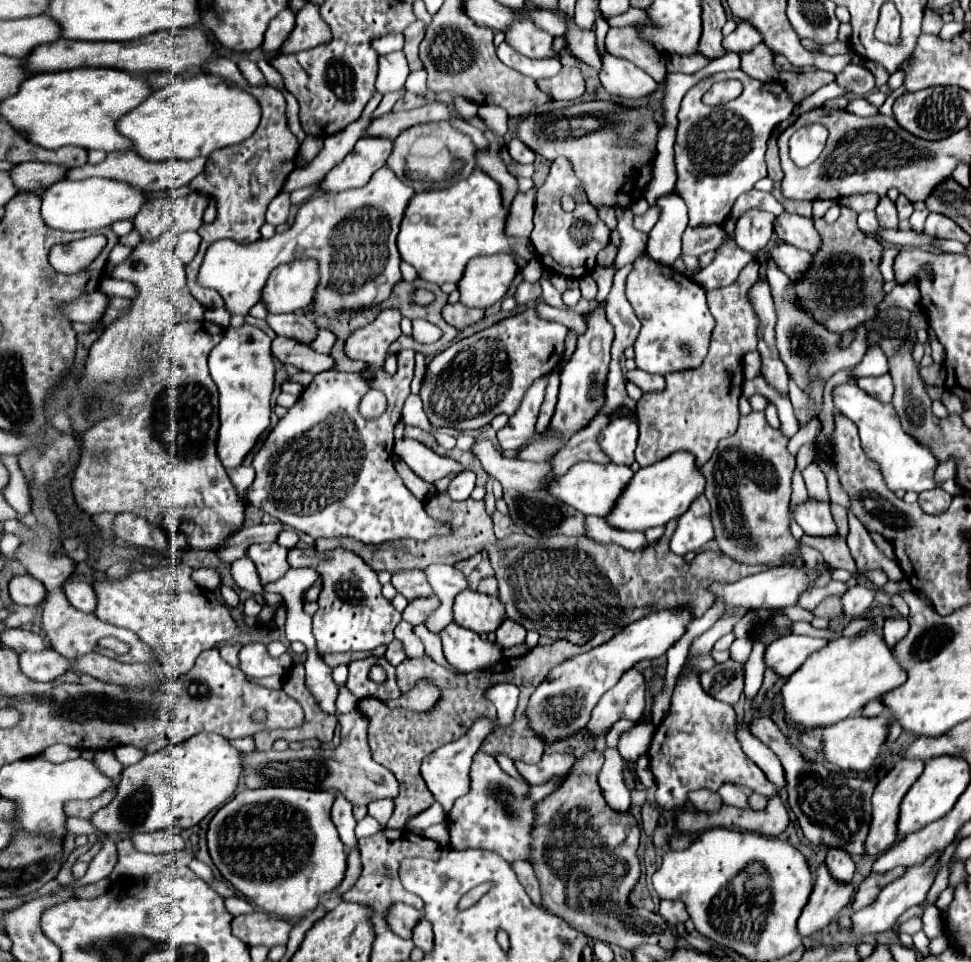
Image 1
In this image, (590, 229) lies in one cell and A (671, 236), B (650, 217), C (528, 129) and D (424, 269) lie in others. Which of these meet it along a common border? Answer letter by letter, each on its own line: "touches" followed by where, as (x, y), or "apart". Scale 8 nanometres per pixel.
A: apart
B: apart
C: touches (576, 177)
D: touches (532, 245)

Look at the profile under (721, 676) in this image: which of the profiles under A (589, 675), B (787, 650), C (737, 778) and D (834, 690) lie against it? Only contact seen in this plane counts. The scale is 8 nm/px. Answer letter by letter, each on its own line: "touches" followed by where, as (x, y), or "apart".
A: apart
B: apart
C: touches (709, 694)
D: apart

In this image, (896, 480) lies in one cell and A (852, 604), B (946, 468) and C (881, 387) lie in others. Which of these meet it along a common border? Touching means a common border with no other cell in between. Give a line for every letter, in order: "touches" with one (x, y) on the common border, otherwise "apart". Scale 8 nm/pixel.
A: apart
B: touches (934, 476)
C: touches (870, 394)

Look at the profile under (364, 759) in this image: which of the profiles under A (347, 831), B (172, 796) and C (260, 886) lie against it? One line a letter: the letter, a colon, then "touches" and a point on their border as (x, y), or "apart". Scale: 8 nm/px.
A: touches (345, 798)
B: touches (241, 764)
C: touches (293, 786)

